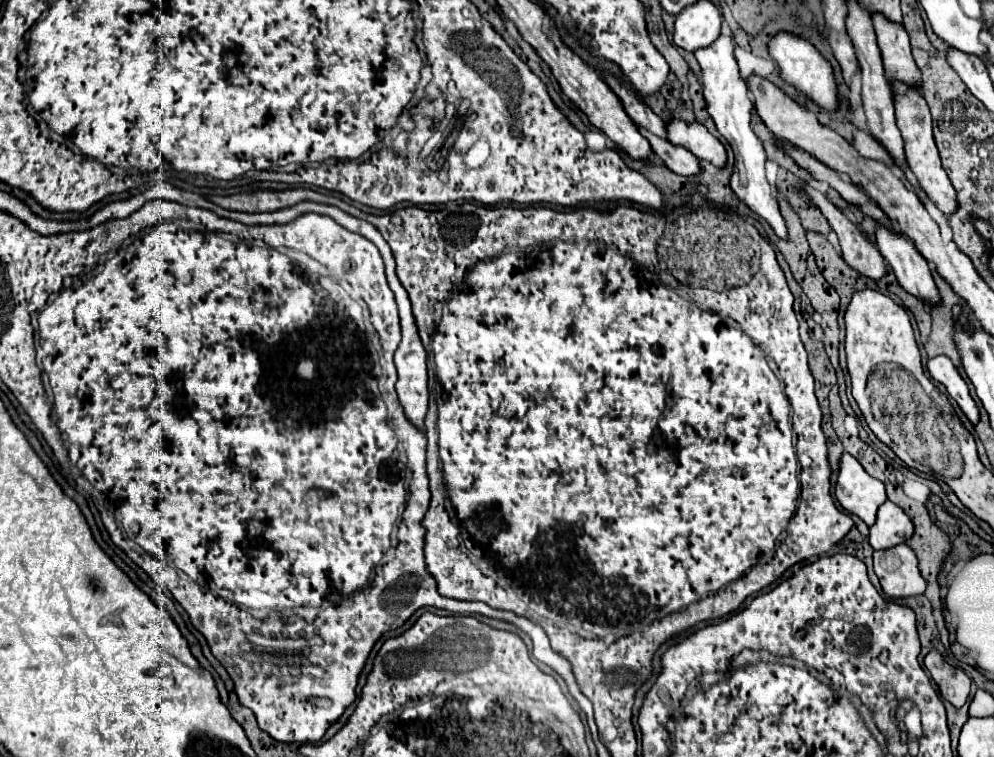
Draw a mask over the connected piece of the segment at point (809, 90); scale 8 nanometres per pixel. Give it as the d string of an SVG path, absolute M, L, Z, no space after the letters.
M779 33L777 37L771 39L769 43L769 53L771 57L777 61L777 65L781 67L781 77L795 85L801 93L805 93L807 97L811 97L819 107L823 107L825 111L835 111L837 109L837 93L835 93L835 77L833 77L833 69L831 65L819 55L819 51L805 39L789 35L789 33Z

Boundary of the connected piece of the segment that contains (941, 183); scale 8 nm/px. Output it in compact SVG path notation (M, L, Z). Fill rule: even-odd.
M909 91L909 95L901 95L901 99L895 99L895 117L897 117L897 127L901 131L901 137L905 141L905 157L911 173L917 177L919 185L927 193L927 197L937 205L939 211L953 215L957 211L957 193L953 185L949 183L949 177L945 169L941 167L941 159L933 141L933 131L931 131L931 115L925 99L921 97L919 91Z

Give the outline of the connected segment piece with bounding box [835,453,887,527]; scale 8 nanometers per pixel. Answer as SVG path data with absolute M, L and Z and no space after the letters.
M849 453L841 457L841 469L839 469L835 495L839 503L843 505L843 509L861 517L869 527L875 523L879 505L887 501L885 485L873 479L861 467L861 463Z

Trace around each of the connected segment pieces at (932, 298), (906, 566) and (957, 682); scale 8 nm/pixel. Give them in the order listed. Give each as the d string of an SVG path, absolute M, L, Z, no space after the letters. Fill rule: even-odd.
M877 227L875 239L881 255L891 265L901 289L921 299L923 305L941 305L941 295L933 283L929 265L909 241L909 237L897 231L885 231L885 227Z
M897 545L885 551L875 551L873 567L887 597L903 599L925 593L927 581L919 573L917 555L909 545Z
M931 649L925 657L925 667L931 673L933 681L939 687L939 693L945 701L949 701L955 707L961 707L969 697L969 685L971 679L961 671L951 667L937 649Z

